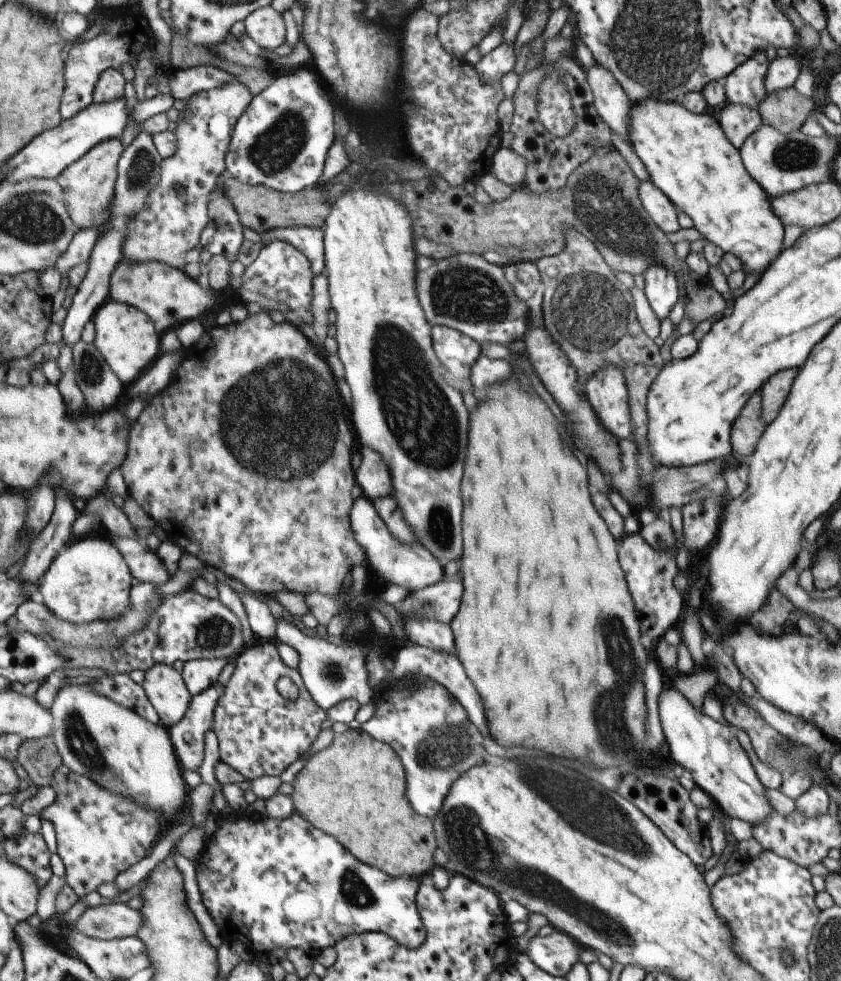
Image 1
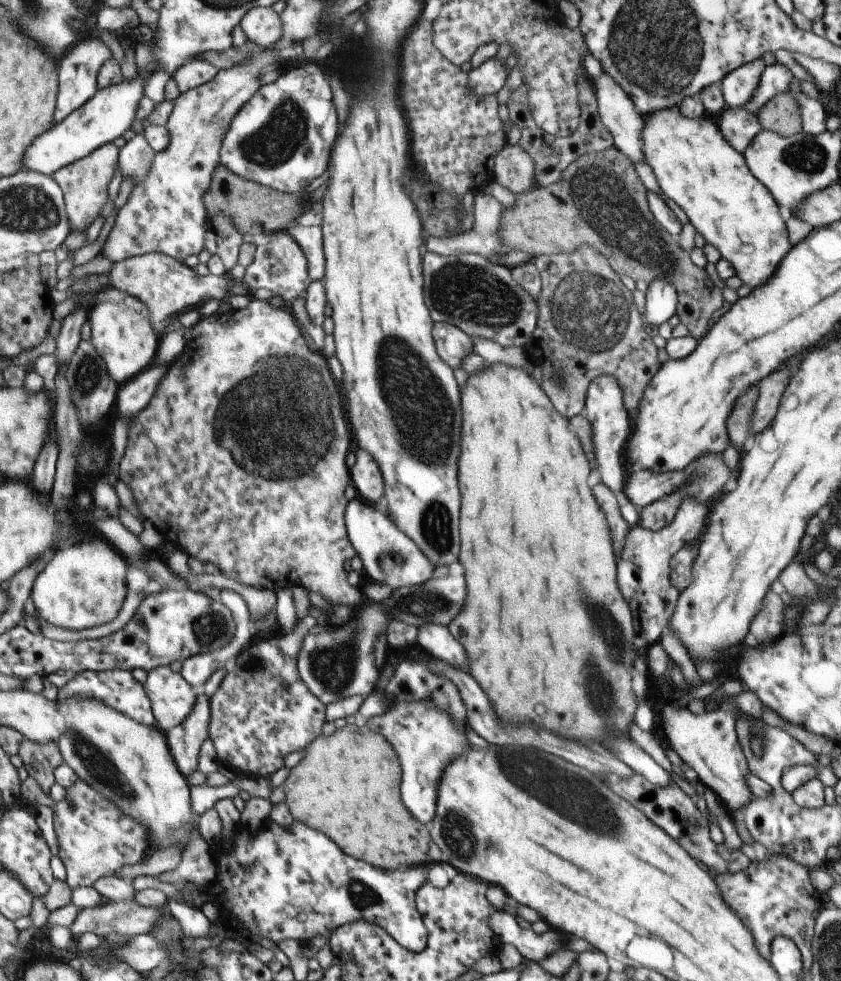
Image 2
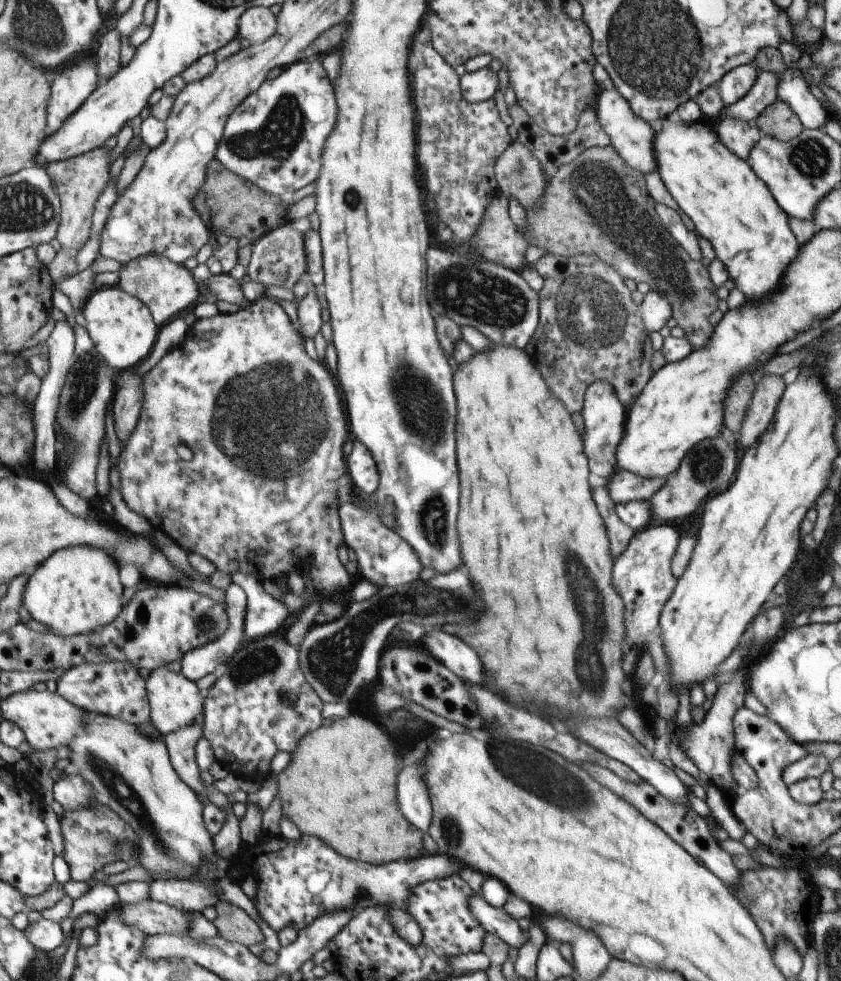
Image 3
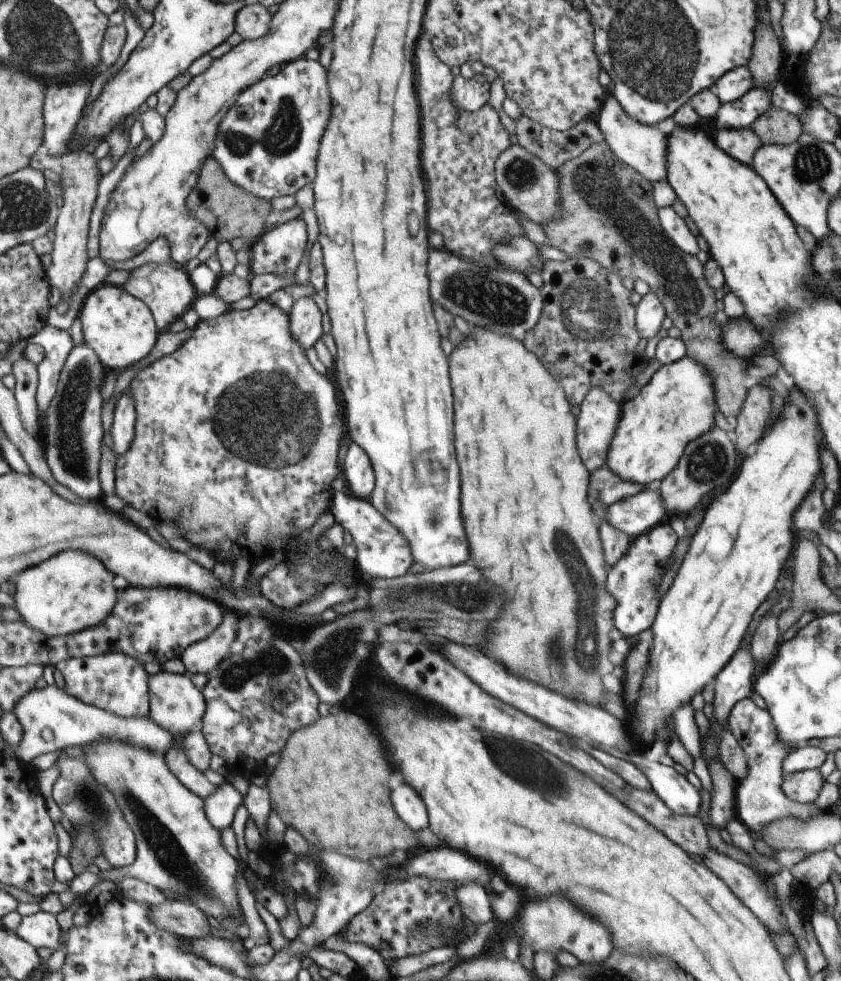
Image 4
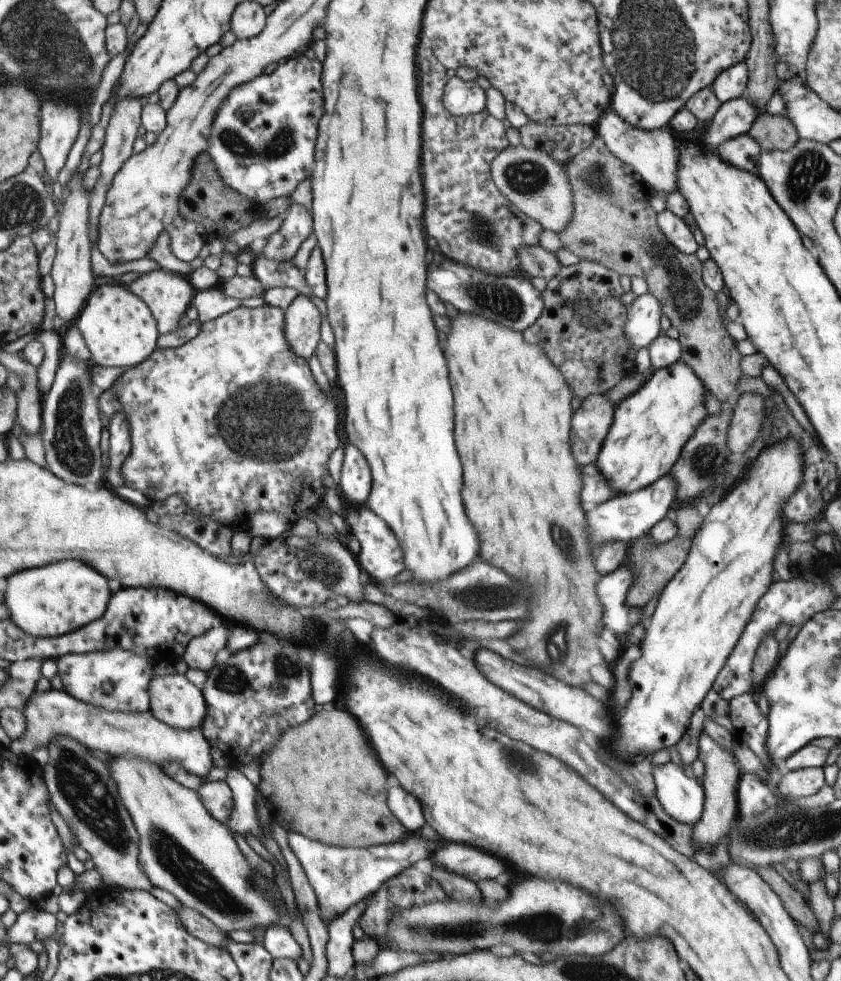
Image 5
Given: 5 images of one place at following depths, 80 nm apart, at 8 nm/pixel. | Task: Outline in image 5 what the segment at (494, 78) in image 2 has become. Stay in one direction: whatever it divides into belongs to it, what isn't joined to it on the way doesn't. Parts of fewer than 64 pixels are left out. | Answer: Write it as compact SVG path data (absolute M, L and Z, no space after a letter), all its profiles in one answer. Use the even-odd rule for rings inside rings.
M457 74L449 79L443 101L457 116L473 116L487 108L485 89L476 80L466 81Z

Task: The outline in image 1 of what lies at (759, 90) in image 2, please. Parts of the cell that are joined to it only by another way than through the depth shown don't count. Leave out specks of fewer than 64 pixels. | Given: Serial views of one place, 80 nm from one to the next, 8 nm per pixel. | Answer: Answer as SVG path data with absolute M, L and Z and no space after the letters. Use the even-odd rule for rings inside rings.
M792 54L786 55L785 58L776 57L767 66L765 76L763 76L763 86L765 86L765 96L775 90L789 88L794 85L794 81L800 70L801 59Z

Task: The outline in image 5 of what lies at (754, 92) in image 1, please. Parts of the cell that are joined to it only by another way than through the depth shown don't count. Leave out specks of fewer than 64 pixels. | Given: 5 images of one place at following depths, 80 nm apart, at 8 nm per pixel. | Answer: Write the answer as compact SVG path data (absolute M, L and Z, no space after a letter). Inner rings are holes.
M744 62L720 72L709 86L720 103L743 96L748 70Z

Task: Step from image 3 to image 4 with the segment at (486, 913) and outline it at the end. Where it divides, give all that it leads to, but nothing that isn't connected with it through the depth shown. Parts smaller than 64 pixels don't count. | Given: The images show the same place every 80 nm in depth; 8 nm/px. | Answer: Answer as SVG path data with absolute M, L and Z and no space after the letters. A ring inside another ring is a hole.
M471 883L464 884L462 887L458 886L457 898L465 916L474 923L487 924L487 922L495 920L489 893L483 884Z

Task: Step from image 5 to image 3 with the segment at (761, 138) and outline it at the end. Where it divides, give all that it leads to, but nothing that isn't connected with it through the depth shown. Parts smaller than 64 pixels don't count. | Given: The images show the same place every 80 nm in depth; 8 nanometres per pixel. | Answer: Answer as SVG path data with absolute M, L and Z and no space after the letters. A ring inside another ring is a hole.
M778 98L766 106L754 122L761 134L780 141L795 138L803 129L797 115Z

